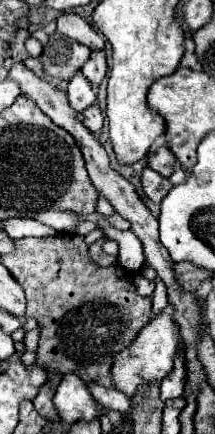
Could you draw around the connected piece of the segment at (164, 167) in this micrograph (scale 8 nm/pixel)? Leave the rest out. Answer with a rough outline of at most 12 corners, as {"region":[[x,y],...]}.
{"region":[[160,146],[148,158],[148,166],[164,178],[170,178],[176,162],[168,146]]}

